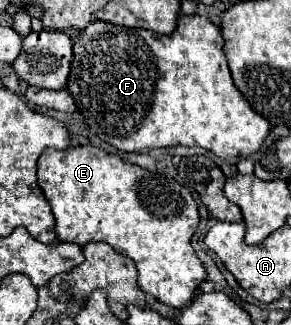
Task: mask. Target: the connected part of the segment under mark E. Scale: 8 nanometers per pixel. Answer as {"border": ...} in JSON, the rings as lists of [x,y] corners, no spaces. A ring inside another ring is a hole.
{"border":[[[73,146],[67,150],[47,148],[37,162],[37,182],[53,208],[55,232],[61,242],[85,246],[89,242],[107,242],[115,252],[129,256],[139,272],[139,288],[173,308],[185,308],[193,298],[199,282],[205,280],[205,268],[191,248],[191,236],[199,224],[197,204],[189,188],[177,184],[171,176],[153,174],[137,164],[123,162],[95,146]]]}

